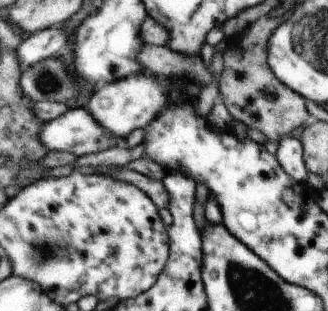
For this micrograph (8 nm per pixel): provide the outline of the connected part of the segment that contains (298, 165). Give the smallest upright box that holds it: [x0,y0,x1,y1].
[271,136,309,183]

